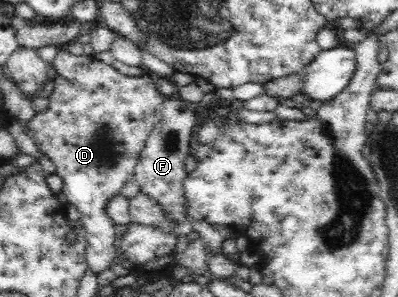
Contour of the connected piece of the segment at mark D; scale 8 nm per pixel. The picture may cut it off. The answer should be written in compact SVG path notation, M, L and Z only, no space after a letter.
M58 49L57 55L49 63L55 76L53 88L46 97L47 108L35 114L29 121L19 121L23 132L33 140L40 154L44 154L55 164L56 175L62 180L62 192L67 202L80 212L80 225L85 231L86 263L93 274L112 270L120 260L115 247L115 223L107 213L111 200L118 198L125 184L134 180L134 170L144 149L150 131L161 120L161 105L165 95L159 92L157 82L149 75L138 77L119 74L111 65L105 65L94 58L75 56L68 50Z

